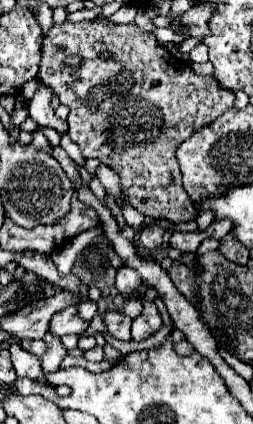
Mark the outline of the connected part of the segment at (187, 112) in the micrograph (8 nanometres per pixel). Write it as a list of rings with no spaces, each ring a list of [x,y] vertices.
[[[108,19],[84,23],[66,21],[62,25],[54,23],[42,39],[38,79],[58,95],[62,105],[70,109],[70,139],[80,147],[86,159],[96,157],[120,175],[122,193],[134,209],[146,217],[168,219],[172,223],[186,223],[196,217],[196,207],[180,185],[180,167],[174,153],[192,133],[232,107],[232,91],[222,89],[212,75],[196,75],[188,63],[162,47],[150,31],[142,31],[136,23],[118,25]]]

